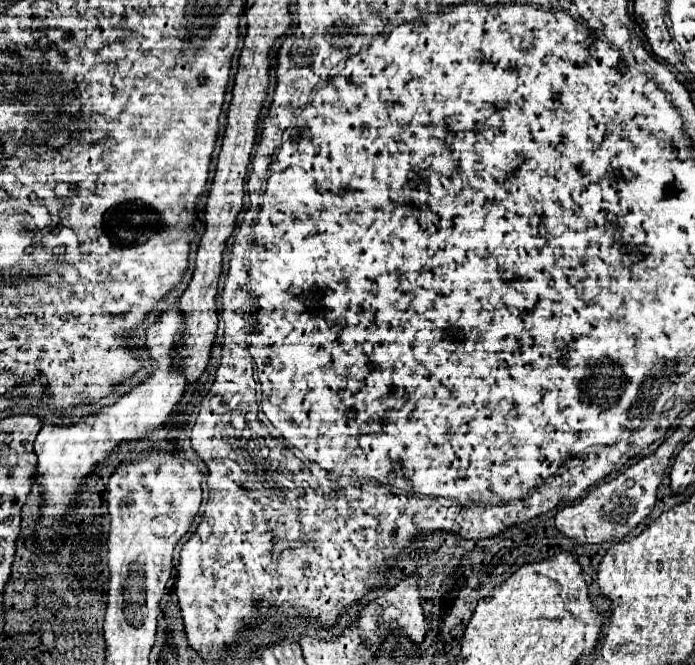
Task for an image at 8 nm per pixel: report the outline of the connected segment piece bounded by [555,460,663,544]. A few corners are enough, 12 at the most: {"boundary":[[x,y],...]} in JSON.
{"boundary":[[641,462],[555,516],[577,544],[619,542],[655,506]]}

